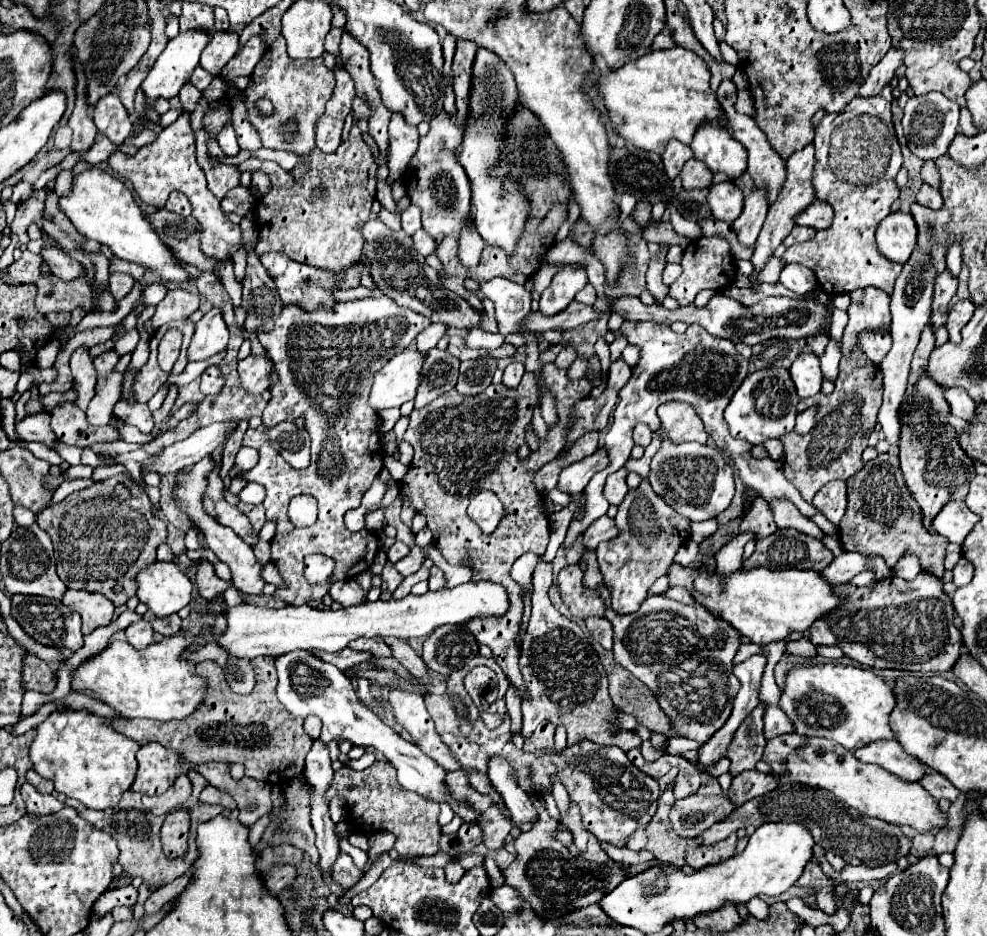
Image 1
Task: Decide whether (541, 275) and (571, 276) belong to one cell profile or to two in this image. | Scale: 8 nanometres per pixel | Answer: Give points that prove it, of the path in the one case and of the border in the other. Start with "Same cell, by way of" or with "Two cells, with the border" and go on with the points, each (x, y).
Two cells, with the border (541, 294), (552, 282), (552, 277), (559, 271), (558, 267)

